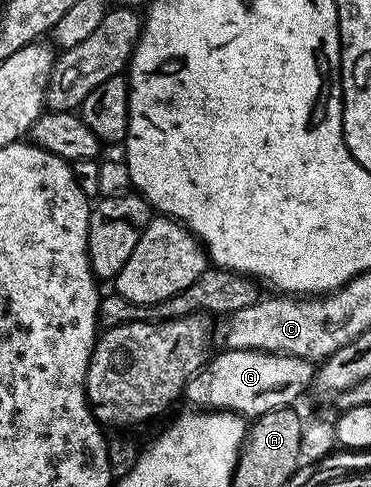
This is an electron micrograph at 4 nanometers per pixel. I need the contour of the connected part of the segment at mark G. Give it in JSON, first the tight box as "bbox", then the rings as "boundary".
{"bbox":[184,349,315,417],"boundary":[[[222,349],[186,383],[184,399],[194,409],[235,411],[243,417],[257,417],[272,409],[297,404],[297,399],[314,382],[315,364],[295,355],[277,355],[271,351]]]}

